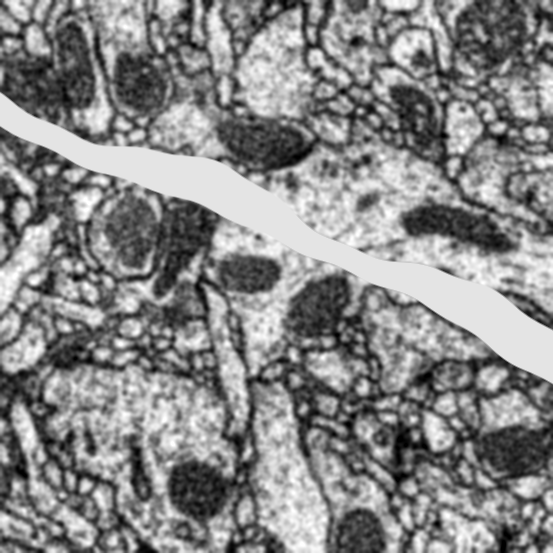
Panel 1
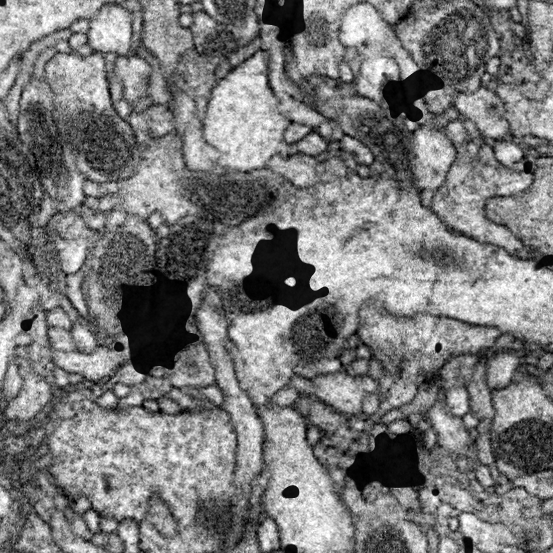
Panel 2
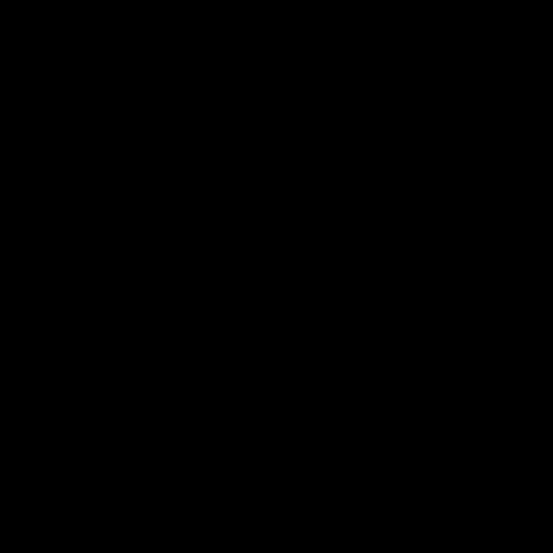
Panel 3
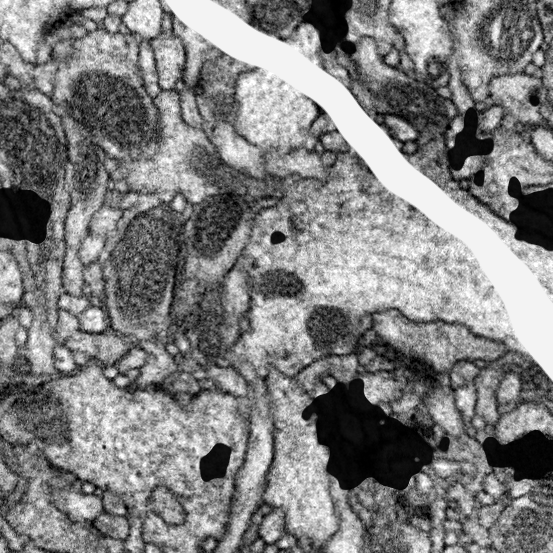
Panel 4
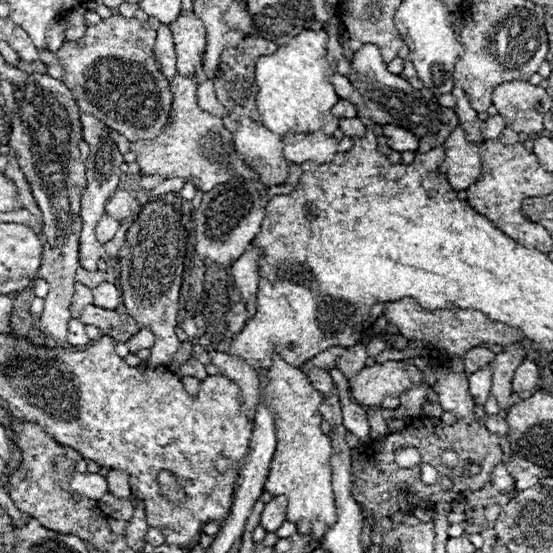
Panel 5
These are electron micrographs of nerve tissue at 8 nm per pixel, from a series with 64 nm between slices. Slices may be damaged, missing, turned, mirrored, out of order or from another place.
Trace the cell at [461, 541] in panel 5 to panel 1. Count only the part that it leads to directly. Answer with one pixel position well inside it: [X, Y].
[419, 540]

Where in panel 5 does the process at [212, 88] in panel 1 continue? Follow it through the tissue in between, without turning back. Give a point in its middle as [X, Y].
[196, 145]

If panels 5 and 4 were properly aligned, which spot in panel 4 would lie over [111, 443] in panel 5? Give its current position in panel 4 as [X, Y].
[104, 463]

